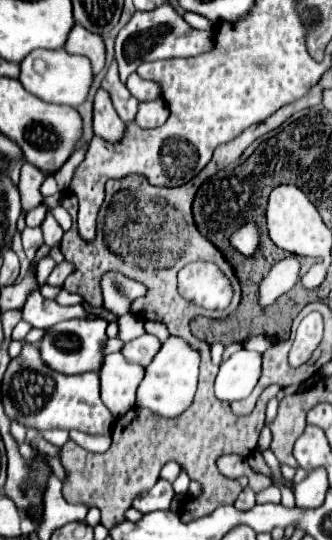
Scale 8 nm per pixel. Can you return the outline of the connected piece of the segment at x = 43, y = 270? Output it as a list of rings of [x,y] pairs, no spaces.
[[[52,257],[40,261],[40,265],[38,265],[38,279],[40,279],[40,285],[46,285],[46,279],[48,279],[48,275],[52,273],[52,267],[54,267],[54,265],[56,265],[56,261],[54,261]]]

